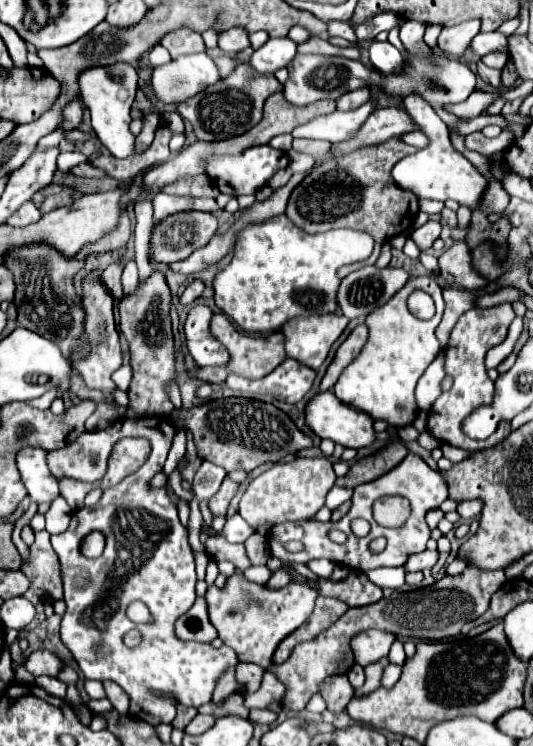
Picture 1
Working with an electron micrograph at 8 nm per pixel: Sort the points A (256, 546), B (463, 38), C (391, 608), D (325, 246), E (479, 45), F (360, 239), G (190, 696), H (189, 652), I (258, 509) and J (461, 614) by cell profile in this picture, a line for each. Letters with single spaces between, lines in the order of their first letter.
A
B
C J
D F
E
G H
I

